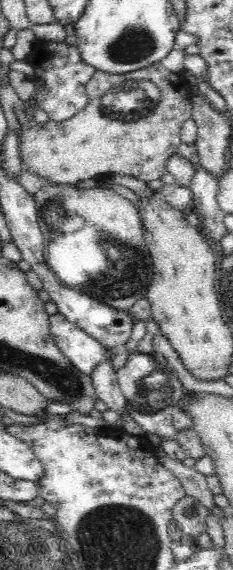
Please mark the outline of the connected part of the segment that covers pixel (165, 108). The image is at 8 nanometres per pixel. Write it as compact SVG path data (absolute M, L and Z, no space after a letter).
M161 62L152 64L143 69L135 70L131 73L124 73L123 75L115 75L110 73L104 73L101 71L96 71L92 78L85 85L85 91L88 97L88 104L79 112L76 113L68 121L59 122L56 124L54 121L48 121L44 124L34 124L34 126L24 126L22 128L21 135L19 136L19 153L21 156L21 163L28 172L33 172L40 176L40 178L45 178L48 184L61 184L61 185L75 185L84 180L90 180L90 178L97 178L101 174L116 174L122 175L124 178L126 176L133 176L138 178L138 180L144 180L148 183L151 180L160 179L160 176L164 176L168 172L166 168L166 163L168 158L173 154L176 154L176 148L180 144L180 130L182 130L182 124L191 118L192 114L192 94L191 85L186 80L182 80L180 75L168 72L168 69L162 66Z

